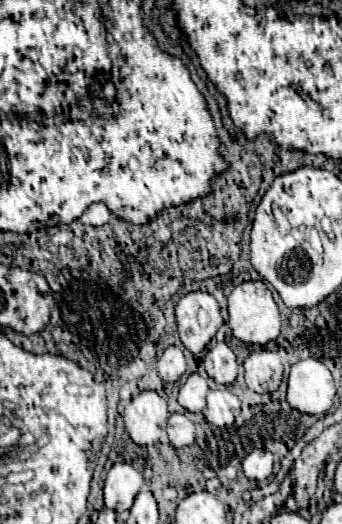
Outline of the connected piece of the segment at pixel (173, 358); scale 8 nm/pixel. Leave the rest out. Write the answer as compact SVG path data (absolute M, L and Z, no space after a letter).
M176 345L168 347L162 357L158 359L158 375L164 379L164 381L178 381L184 371L186 371L186 359L184 359L184 353L182 349L178 349Z

